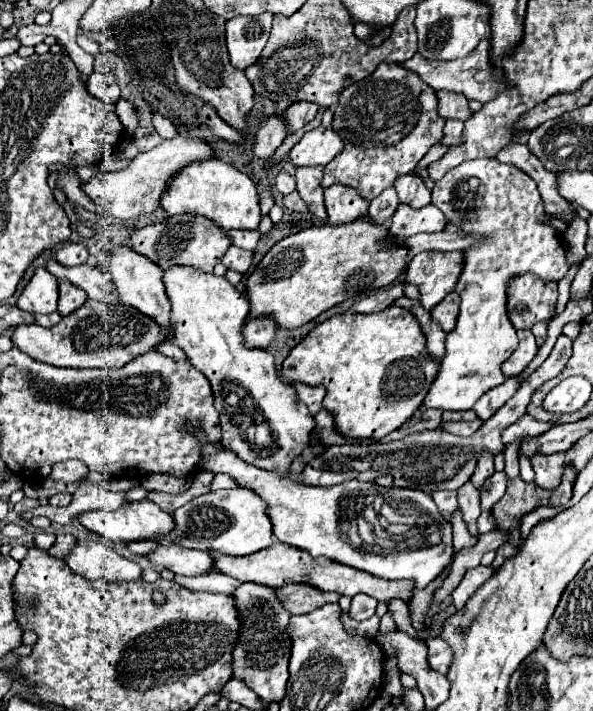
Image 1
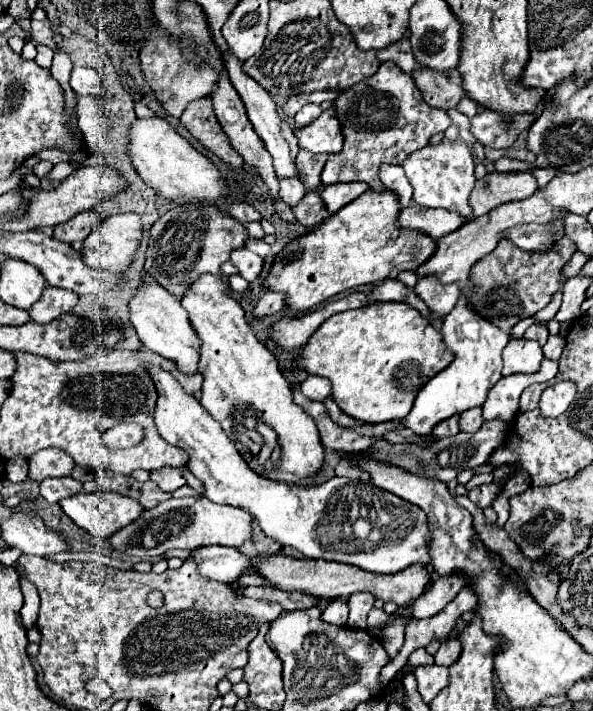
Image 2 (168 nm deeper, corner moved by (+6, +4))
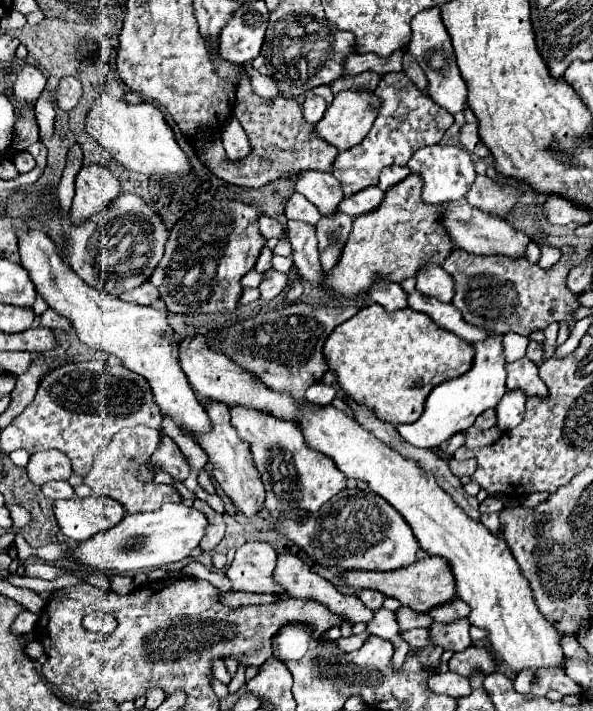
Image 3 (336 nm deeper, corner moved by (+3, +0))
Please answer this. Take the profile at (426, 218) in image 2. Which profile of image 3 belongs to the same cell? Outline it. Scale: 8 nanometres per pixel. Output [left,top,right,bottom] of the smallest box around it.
[442,199,528,259]

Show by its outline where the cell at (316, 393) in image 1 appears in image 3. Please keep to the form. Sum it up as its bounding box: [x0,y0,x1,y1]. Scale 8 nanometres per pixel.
[304,381,336,405]

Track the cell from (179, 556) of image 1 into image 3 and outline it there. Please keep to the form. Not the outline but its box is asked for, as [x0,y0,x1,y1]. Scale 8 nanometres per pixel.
[228,543,286,595]

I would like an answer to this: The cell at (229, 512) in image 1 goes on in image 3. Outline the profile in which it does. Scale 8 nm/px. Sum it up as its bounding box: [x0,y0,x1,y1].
[70,503,208,573]

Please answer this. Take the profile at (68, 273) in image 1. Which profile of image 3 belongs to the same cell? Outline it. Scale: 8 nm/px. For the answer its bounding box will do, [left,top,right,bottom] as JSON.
[120,281,160,305]

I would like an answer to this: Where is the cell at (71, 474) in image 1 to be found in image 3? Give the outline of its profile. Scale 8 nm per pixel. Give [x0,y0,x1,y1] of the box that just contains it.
[26,451,72,485]

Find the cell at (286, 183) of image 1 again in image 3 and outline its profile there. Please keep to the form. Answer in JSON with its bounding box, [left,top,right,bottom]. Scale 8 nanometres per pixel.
[286,193,320,225]

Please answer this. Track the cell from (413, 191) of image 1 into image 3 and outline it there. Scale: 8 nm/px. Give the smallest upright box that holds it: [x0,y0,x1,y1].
[380,165,410,191]

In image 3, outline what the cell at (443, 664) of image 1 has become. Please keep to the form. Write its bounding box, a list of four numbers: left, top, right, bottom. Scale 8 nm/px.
[448,647,496,677]

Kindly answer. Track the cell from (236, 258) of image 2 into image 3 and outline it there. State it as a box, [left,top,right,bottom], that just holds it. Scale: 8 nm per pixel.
[260,269,288,301]

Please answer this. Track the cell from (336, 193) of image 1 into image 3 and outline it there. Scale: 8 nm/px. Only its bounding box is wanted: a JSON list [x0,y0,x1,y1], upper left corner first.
[340,187,384,217]

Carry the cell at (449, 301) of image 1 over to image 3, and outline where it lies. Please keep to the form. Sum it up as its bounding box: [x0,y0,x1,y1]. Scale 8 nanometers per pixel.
[416,265,454,303]

